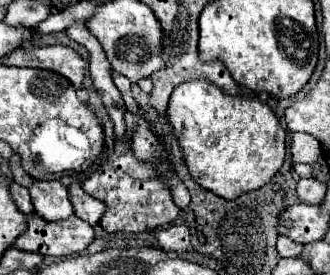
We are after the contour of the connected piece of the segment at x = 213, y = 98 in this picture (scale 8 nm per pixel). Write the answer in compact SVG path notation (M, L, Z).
M190 80L172 92L166 116L194 182L224 200L262 188L284 162L286 132L274 112L254 98L228 96L212 82Z

